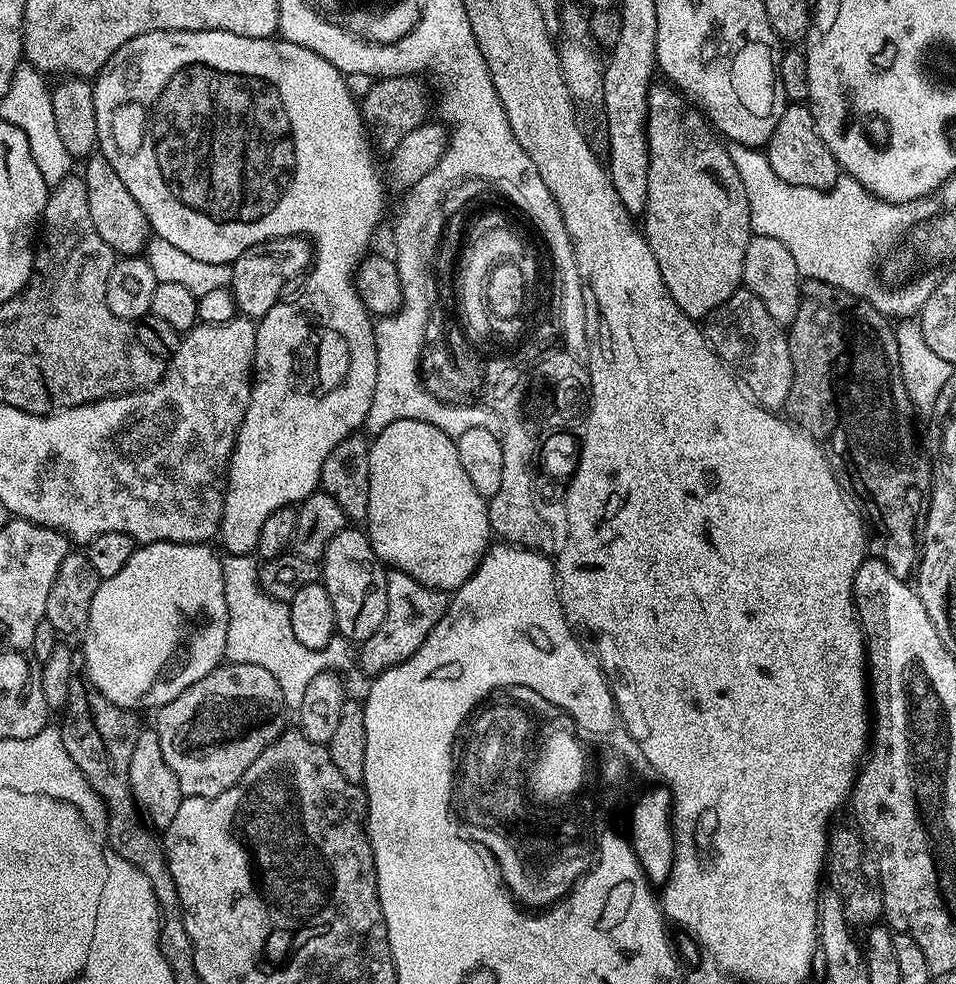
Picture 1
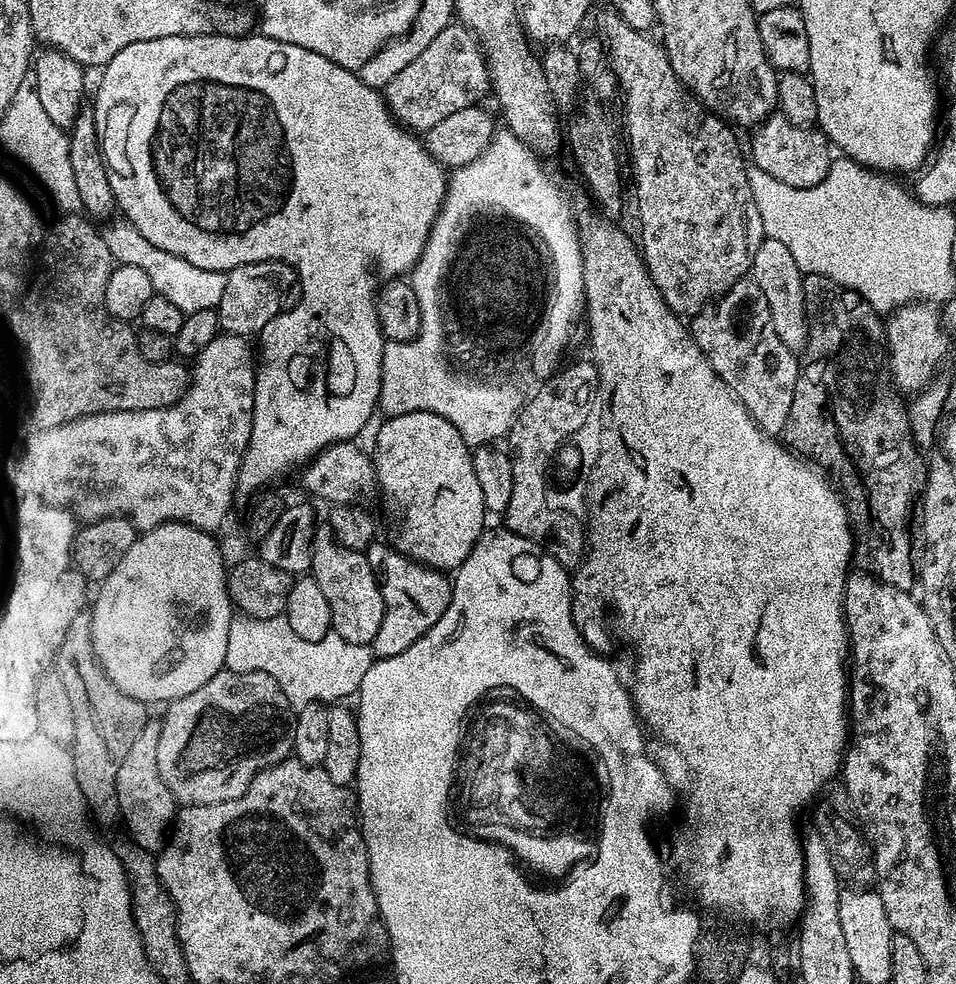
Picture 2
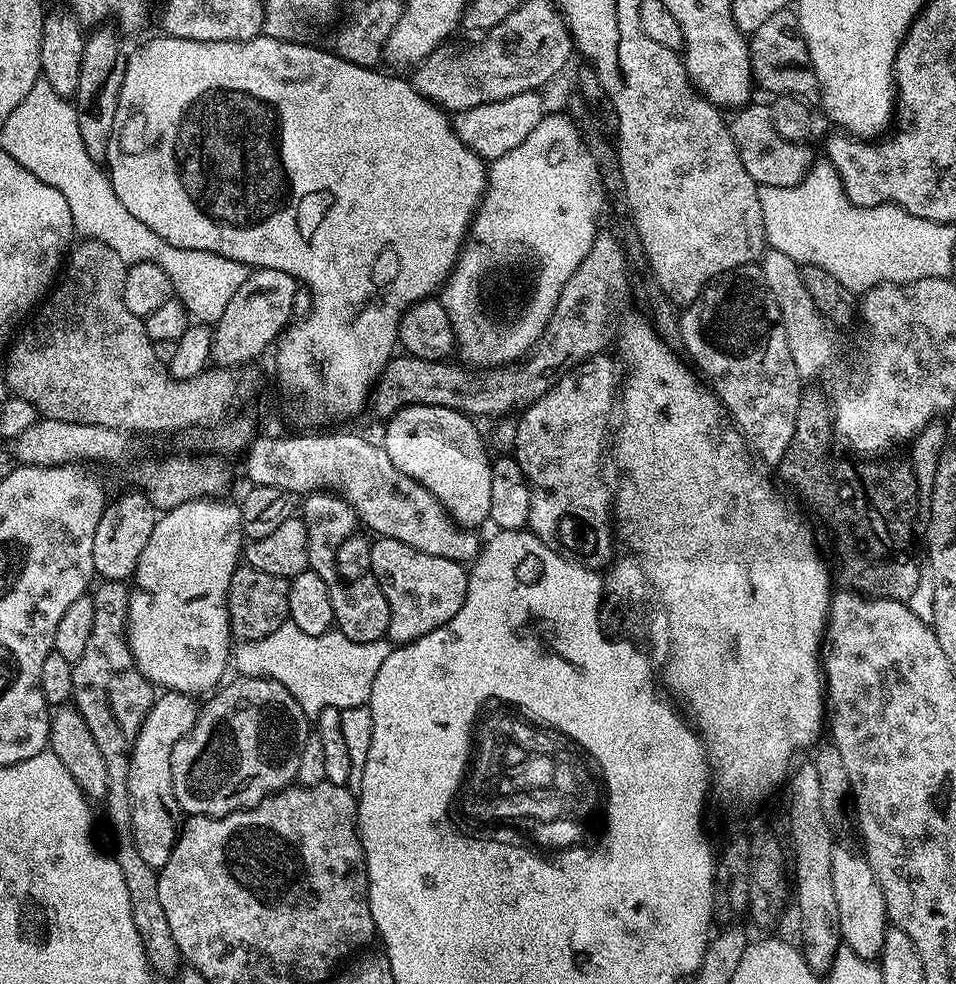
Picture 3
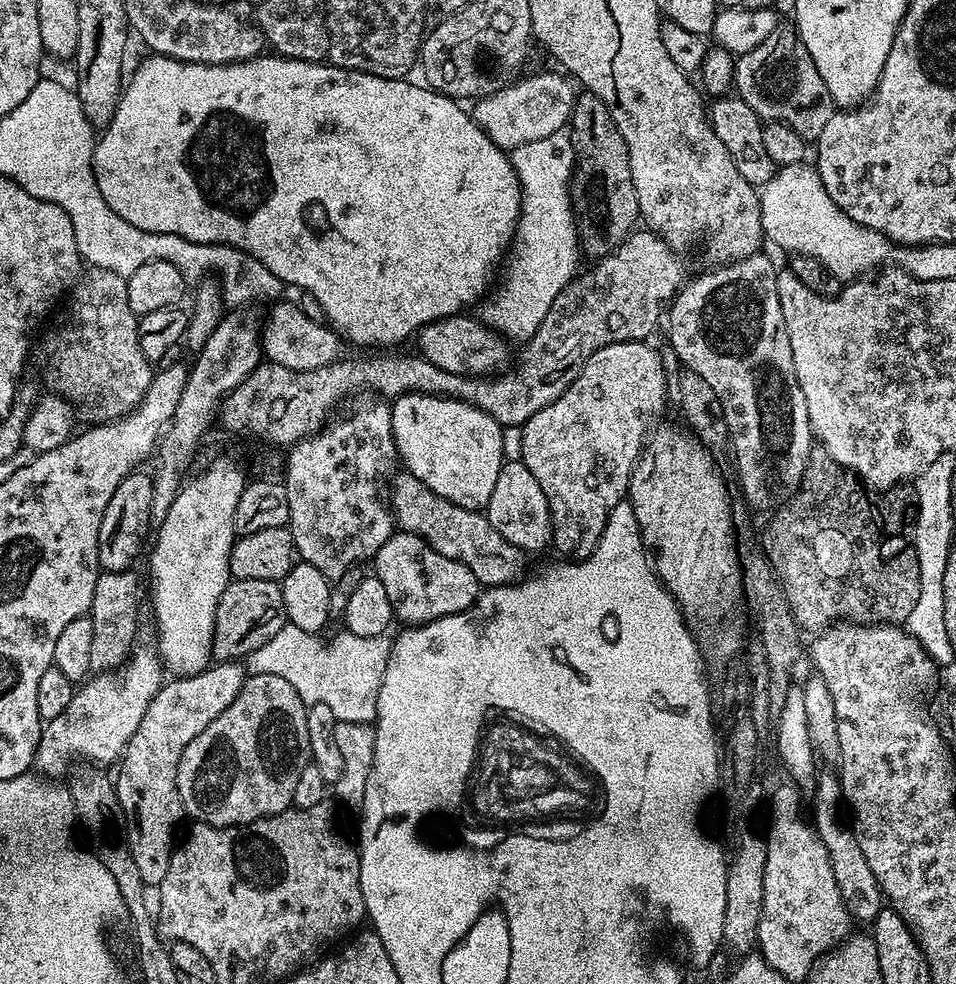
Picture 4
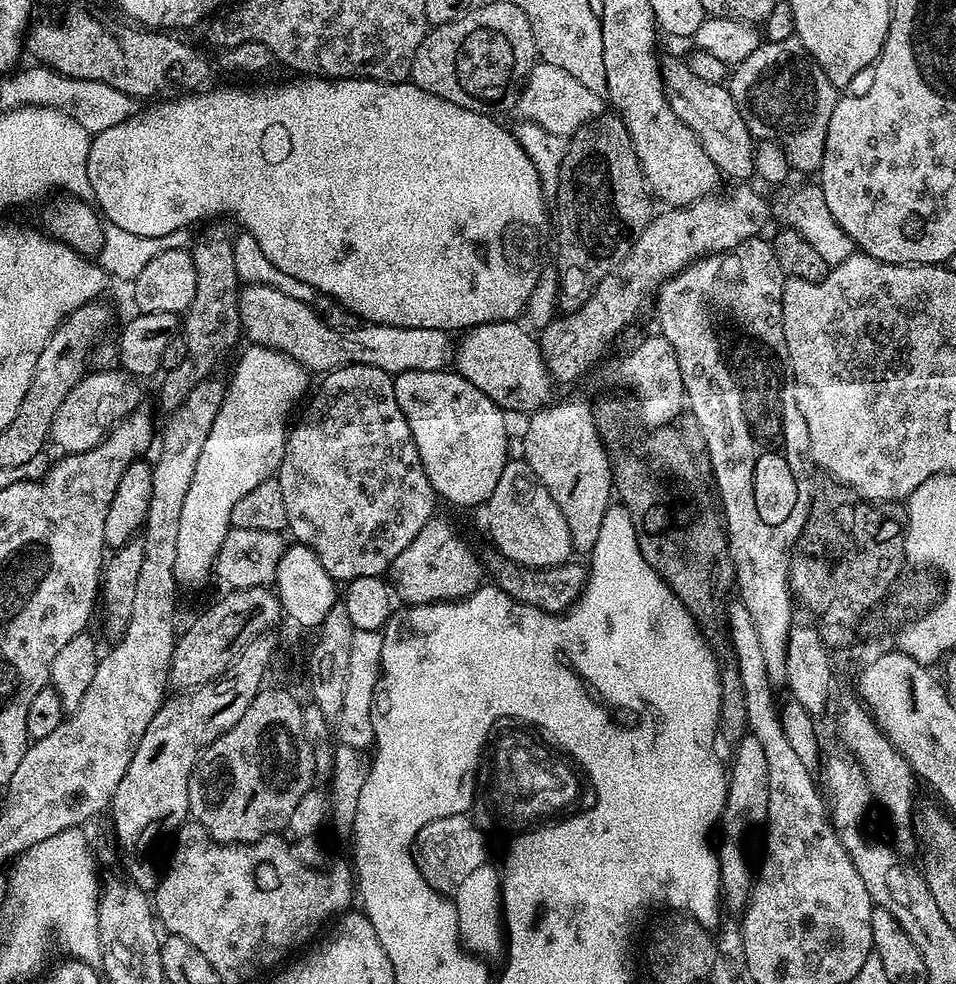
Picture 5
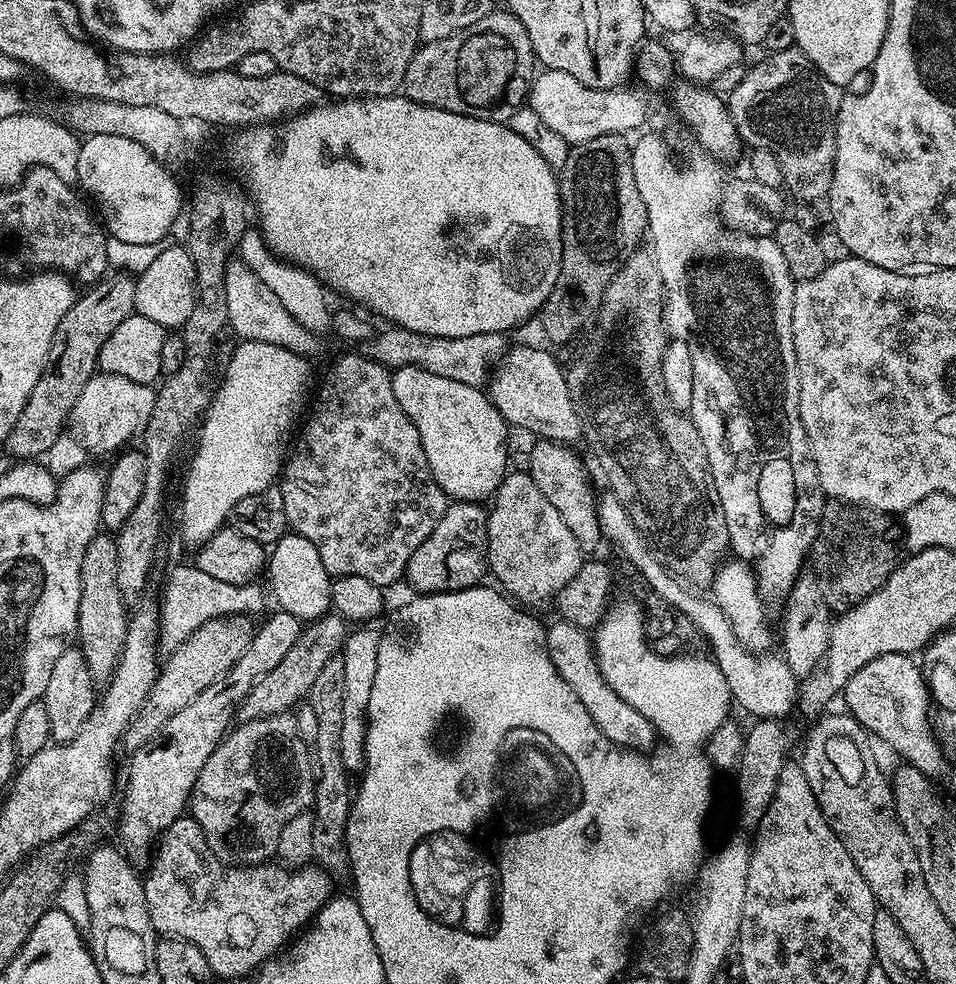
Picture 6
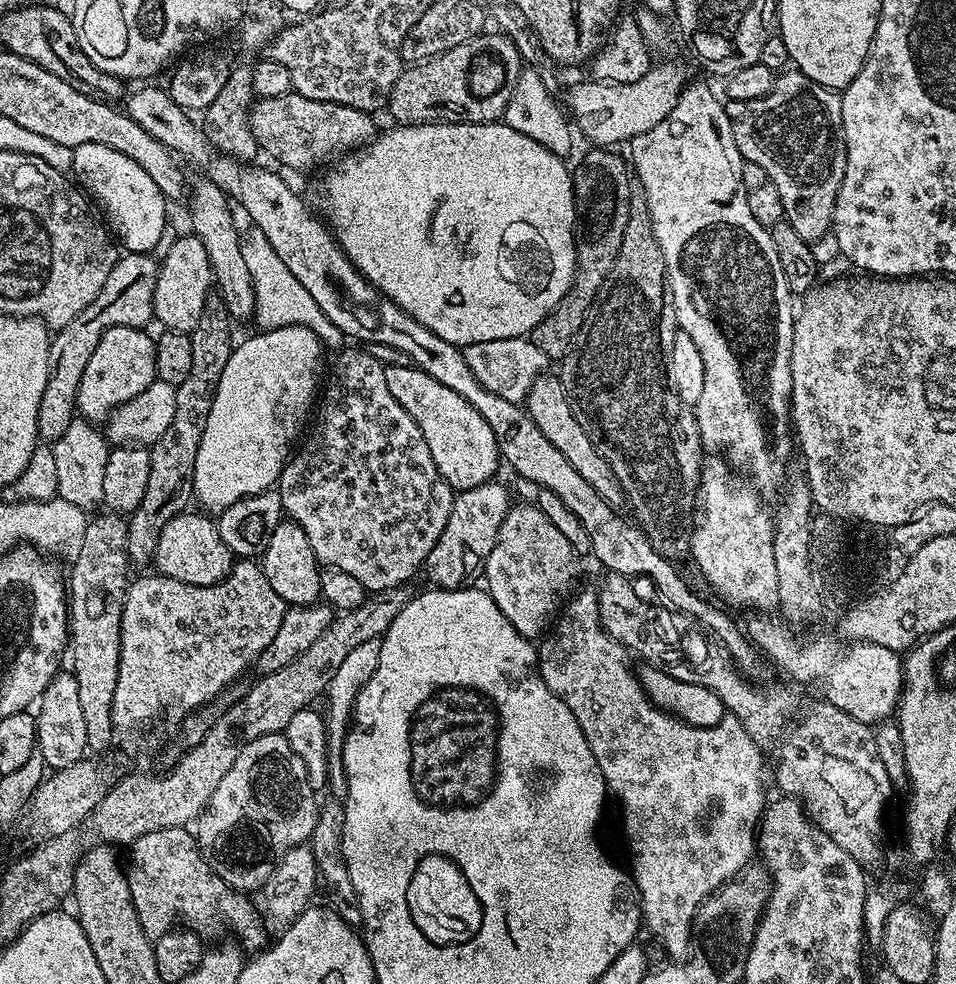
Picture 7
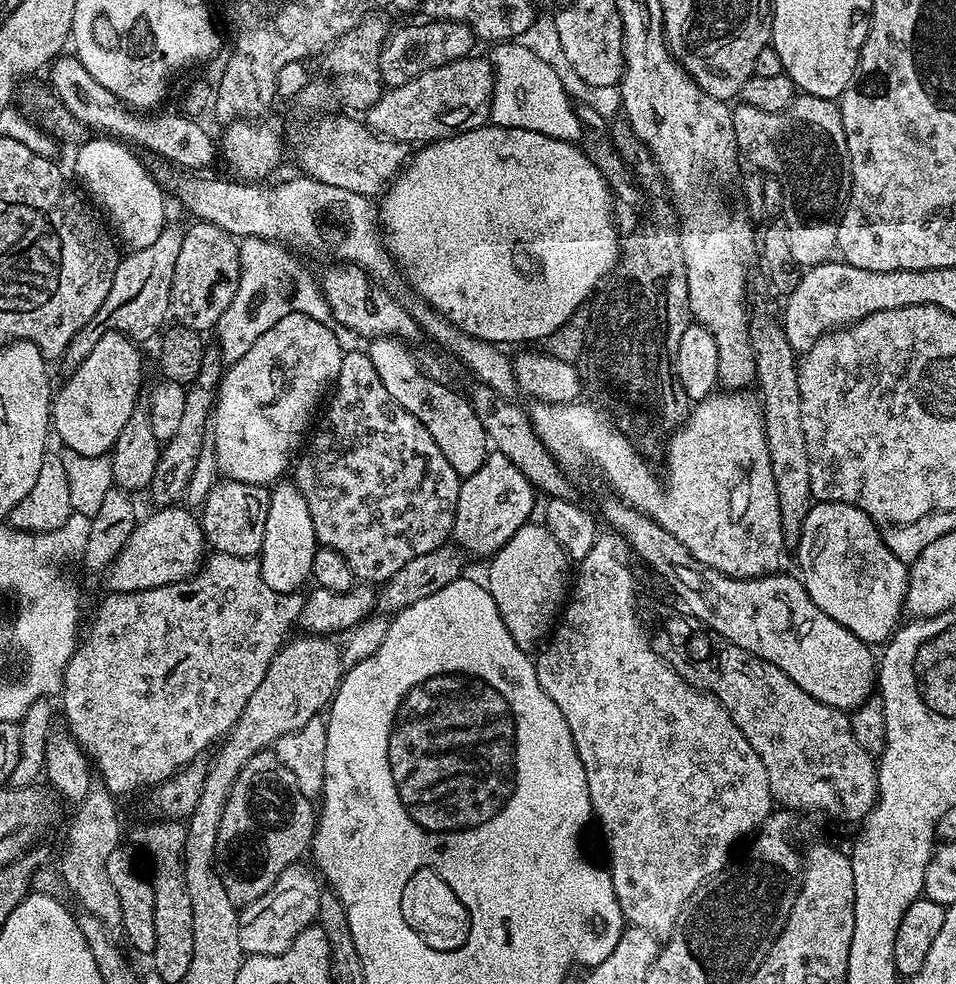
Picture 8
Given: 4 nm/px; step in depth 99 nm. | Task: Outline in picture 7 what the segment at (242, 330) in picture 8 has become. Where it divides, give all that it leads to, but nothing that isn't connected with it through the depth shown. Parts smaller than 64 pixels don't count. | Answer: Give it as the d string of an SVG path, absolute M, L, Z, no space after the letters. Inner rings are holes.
M255 226L249 229L249 232L245 231L241 235L240 245L242 246L242 259L245 260L247 269L250 270L250 282L254 286L254 298L256 299L254 321L256 320L257 324L255 327L267 330L286 326L302 326L309 328L320 339L325 349L343 349L346 338L338 330L338 326L334 326L334 322L330 322L330 318L322 314L322 309L318 306L318 302L314 302L314 298L310 298L306 286L302 286L302 282L298 282L298 278L294 278L294 274L286 270L282 258L274 254L274 246L266 242L266 234L262 234L262 230Z

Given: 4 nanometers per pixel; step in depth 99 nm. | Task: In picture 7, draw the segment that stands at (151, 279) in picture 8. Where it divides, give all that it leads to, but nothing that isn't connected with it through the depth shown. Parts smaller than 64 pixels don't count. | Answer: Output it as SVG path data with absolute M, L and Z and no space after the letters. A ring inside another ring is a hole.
M128 252L121 255L114 270L110 270L110 278L106 278L106 286L102 286L98 298L94 298L94 302L90 302L90 306L86 306L82 314L78 314L51 337L48 345L48 381L42 394L42 406L38 406L41 441L53 442L60 439L72 420L78 416L78 386L82 382L86 362L90 362L90 354L94 354L94 346L102 342L102 334L106 334L106 330L114 326L147 329L148 323L153 323L152 303L159 269L157 257L147 252Z

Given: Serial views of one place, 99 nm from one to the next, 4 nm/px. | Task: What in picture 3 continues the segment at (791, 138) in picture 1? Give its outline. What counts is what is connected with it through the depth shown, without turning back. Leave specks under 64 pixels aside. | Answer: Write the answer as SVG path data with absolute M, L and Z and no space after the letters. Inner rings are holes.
M749 102L743 108L735 109L731 117L732 137L740 151L742 166L746 166L746 174L757 186L794 186L803 180L814 163L814 155L807 143L788 141L780 136L771 118L772 109L767 103Z

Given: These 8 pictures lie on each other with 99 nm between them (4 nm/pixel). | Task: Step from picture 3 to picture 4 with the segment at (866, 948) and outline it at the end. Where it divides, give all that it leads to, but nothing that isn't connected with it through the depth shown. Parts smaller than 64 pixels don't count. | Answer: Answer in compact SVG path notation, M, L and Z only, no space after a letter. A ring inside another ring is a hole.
M821 771L816 777L814 795L816 797L812 800L811 819L814 821L814 829L820 837L822 846L826 846L826 854L830 858L830 866L834 870L834 882L838 882L842 902L853 921L871 922L880 913L882 893L879 882L874 878L874 870L870 870L870 862L866 862L866 854L862 854L862 846L858 842L855 831L849 825L847 828L846 825L840 824L842 793L839 775L835 771Z

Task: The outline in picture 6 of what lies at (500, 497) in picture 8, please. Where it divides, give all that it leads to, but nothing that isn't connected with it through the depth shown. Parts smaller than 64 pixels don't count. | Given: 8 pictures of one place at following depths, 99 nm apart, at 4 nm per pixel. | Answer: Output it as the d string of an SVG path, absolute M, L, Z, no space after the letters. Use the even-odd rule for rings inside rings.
M452 502L444 517L434 526L430 538L422 542L410 556L406 583L416 594L461 592L477 587L489 571L488 518L485 509L476 502Z

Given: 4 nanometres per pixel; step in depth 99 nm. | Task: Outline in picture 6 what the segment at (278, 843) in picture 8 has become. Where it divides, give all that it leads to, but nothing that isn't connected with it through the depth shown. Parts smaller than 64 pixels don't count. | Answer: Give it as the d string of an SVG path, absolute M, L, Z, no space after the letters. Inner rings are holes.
M291 711L279 712L266 718L257 720L248 720L229 731L228 735L221 740L220 745L210 754L206 766L198 774L198 778L192 787L192 799L190 801L190 815L193 820L198 822L206 842L210 846L212 853L228 866L251 866L254 864L269 863L276 856L276 847L278 846L278 837L282 830L286 830L286 822L290 822L295 816L301 816L302 813L309 811L312 807L312 799L316 796L317 773L314 771L314 756L310 751L310 745L304 741L302 734L298 734L298 722Z

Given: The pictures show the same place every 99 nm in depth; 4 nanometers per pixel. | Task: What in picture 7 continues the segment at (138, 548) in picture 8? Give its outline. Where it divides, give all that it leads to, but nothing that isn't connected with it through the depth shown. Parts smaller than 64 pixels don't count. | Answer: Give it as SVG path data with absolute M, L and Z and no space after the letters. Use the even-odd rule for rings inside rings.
M192 511L180 512L174 518L170 518L170 522L166 522L158 538L155 571L159 575L169 576L178 582L194 586L217 584L232 572L234 563L232 547L221 538L220 532L216 529L216 520L211 515Z

